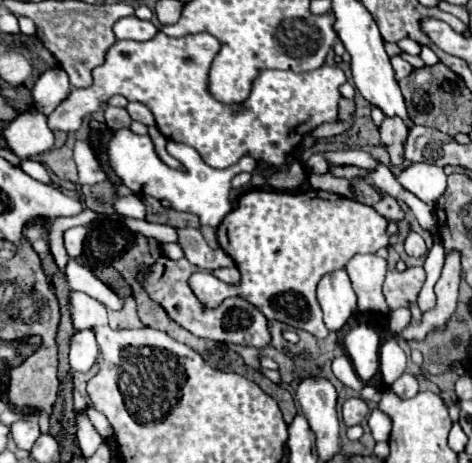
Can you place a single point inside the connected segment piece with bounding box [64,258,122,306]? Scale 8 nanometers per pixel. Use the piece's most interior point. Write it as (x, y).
(80, 279)

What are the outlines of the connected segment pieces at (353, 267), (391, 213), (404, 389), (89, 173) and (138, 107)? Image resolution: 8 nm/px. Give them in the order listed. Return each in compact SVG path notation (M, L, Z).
M356 254L346 264L346 272L358 296L358 308L362 312L388 314L388 306L382 296L382 282L388 272L386 258L376 254Z
M384 194L384 200L380 200L380 202L374 206L374 210L376 210L378 214L390 218L390 220L402 220L402 218L404 218L402 210L398 208L396 198L392 198L392 196L388 196L388 194Z
M402 374L392 386L390 390L400 396L400 398L414 398L418 394L418 380L412 374Z
M78 140L74 144L74 160L78 166L78 174L80 174L78 184L100 184L106 180L106 174L100 168L100 164L98 164L92 148L88 146L88 142Z
M130 102L130 104L126 106L126 110L128 110L128 114L130 114L132 120L142 122L144 126L152 126L152 124L154 124L154 116L152 116L152 112L150 112L144 104L140 104L140 102Z

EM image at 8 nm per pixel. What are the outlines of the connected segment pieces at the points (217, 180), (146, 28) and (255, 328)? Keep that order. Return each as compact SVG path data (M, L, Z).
M122 128L122 130L114 132L114 136L108 144L110 166L120 176L124 186L128 186L132 192L136 192L140 196L150 194L158 200L168 200L174 210L196 214L200 218L202 226L218 228L218 224L224 220L224 216L232 210L232 200L230 200L232 178L240 172L254 172L256 162L250 156L244 156L238 164L234 164L230 168L224 168L224 170L218 170L218 168L208 166L200 158L200 154L194 148L190 148L188 144L180 144L180 142L172 142L172 140L168 142L168 152L170 152L170 156L174 156L182 164L184 170L168 168L158 158L150 136L132 134L128 128Z
M128 16L128 18L120 18L114 24L114 34L116 38L126 38L126 40L152 40L158 34L158 28L152 22L140 20L136 16Z
M160 256L152 266L148 274L138 274L138 278L144 282L146 292L150 294L152 300L156 300L168 316L190 330L192 334L216 342L232 342L232 344L242 344L242 346L254 346L254 348L264 348L270 344L270 330L268 330L268 320L244 298L230 298L228 302L222 302L218 308L206 308L198 302L198 298L192 294L188 286L188 278L192 272L196 272L198 266L190 264L186 258L182 260L170 260L166 256Z

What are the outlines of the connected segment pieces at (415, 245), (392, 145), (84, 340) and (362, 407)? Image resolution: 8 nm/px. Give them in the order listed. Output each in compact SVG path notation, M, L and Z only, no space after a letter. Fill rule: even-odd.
M412 228L408 230L408 236L406 236L404 246L406 246L408 256L416 256L416 258L418 258L418 256L422 256L422 254L426 252L426 244L424 244L422 236L420 236L420 234L416 234Z
M384 118L380 136L382 146L390 156L390 164L398 168L404 162L404 138L408 136L408 128L404 126L402 118Z
M82 330L72 336L70 366L78 372L88 372L98 360L98 344L92 330Z
M350 398L342 406L342 420L346 426L356 426L360 424L368 414L368 406L362 398Z

